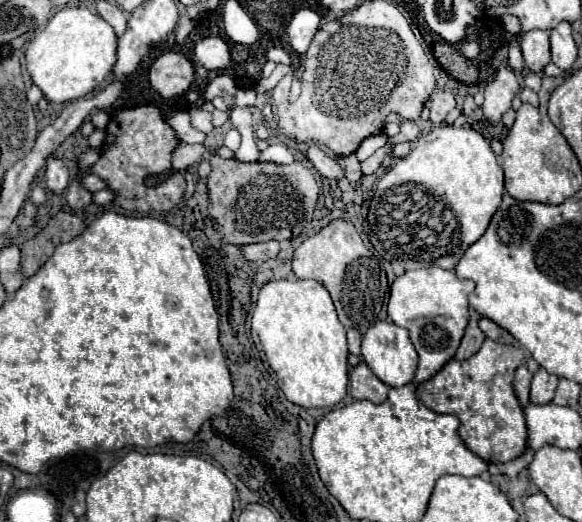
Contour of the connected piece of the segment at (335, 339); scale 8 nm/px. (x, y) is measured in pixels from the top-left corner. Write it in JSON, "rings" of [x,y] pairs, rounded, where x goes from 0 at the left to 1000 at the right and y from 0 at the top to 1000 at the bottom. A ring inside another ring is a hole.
{"rings":[[[540,534],[460,538],[433,600],[431,648],[454,703],[495,768],[515,780],[570,780],[598,745],[595,626],[584,619],[564,557]]]}

